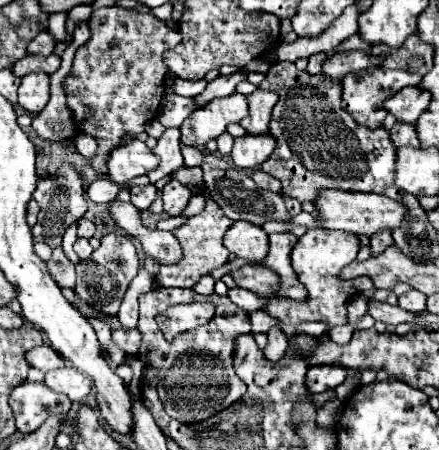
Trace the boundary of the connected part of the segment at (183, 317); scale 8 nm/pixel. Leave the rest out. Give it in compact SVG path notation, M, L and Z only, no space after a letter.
M192 302L168 308L156 321L164 338L172 342L178 334L208 323L213 316L214 306L210 302Z

